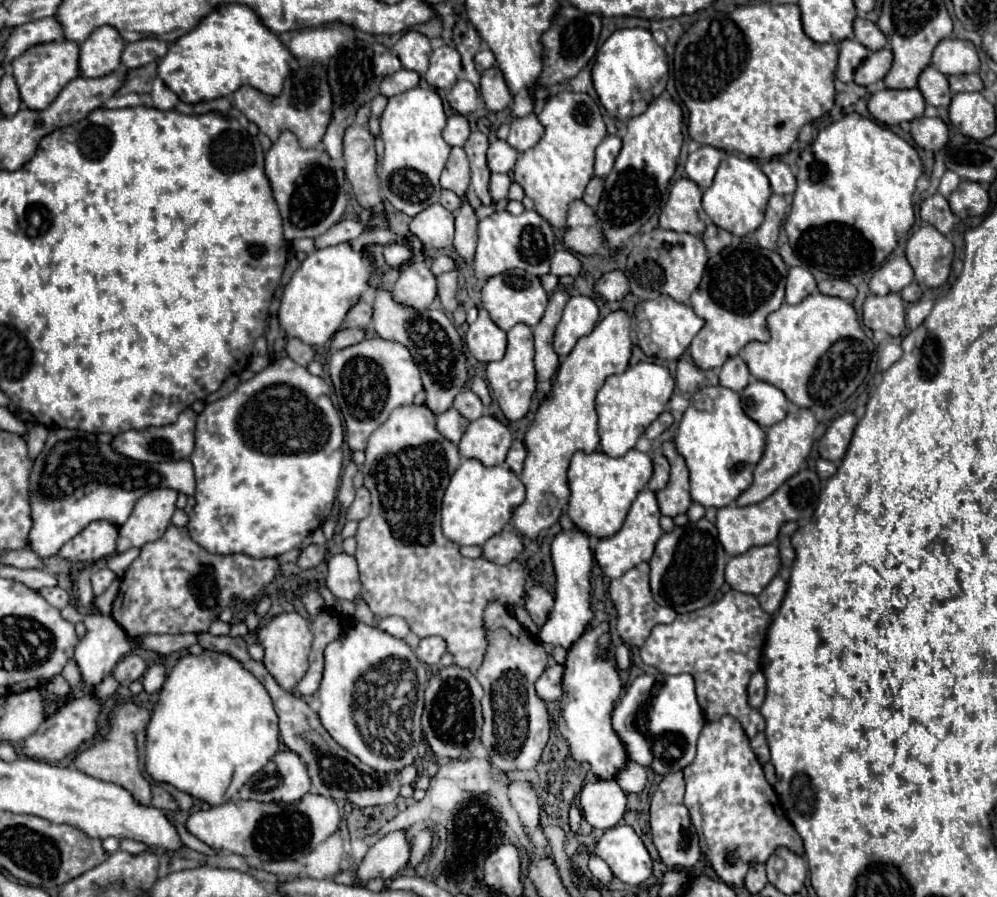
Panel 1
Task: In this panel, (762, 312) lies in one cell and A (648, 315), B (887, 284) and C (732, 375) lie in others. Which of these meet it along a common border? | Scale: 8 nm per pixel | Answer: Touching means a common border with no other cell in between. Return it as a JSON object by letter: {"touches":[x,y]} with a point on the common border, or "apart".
{"A":{"touches":[699,329]},"B":"apart","C":{"touches":[727,359]}}

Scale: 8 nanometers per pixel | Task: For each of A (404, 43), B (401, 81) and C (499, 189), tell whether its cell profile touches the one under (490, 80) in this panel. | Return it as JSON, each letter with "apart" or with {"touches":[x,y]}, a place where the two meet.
{"A":"apart","B":"apart","C":"apart"}

